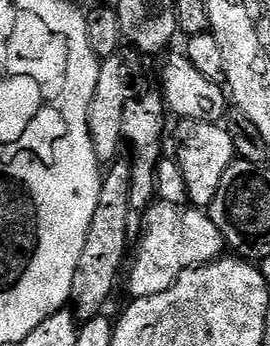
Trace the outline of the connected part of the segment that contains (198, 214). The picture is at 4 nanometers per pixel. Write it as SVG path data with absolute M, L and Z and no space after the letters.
M160 201L146 211L145 217L147 223L143 226L139 247L136 250L134 247L125 274L125 286L127 282L132 299L157 296L157 292L168 290L186 270L205 266L224 253L223 236L217 224L213 224L210 213L202 209L170 206L168 202Z

